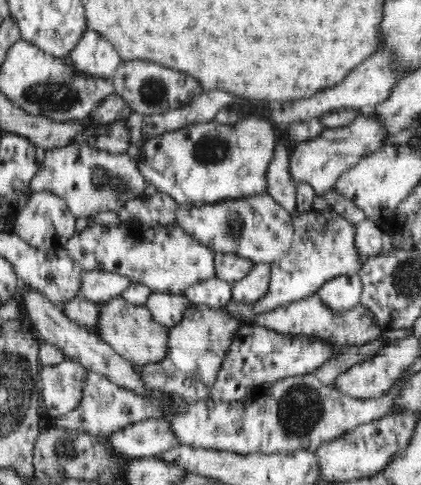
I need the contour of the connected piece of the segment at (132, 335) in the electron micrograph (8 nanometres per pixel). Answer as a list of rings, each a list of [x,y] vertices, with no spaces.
[[[117,298],[98,303],[98,316],[96,321],[96,329],[100,339],[108,343],[114,348],[114,351],[131,361],[134,366],[144,363],[156,363],[157,360],[164,359],[165,352],[168,351],[168,328],[158,323],[151,314],[146,305],[128,303],[128,300]]]

